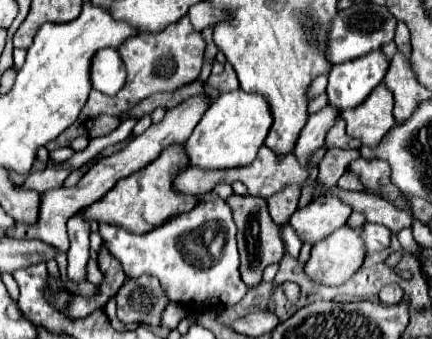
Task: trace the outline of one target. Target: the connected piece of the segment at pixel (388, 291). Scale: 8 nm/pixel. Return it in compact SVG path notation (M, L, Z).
M385 285L377 297L383 305L397 305L403 299L403 289L399 285Z

